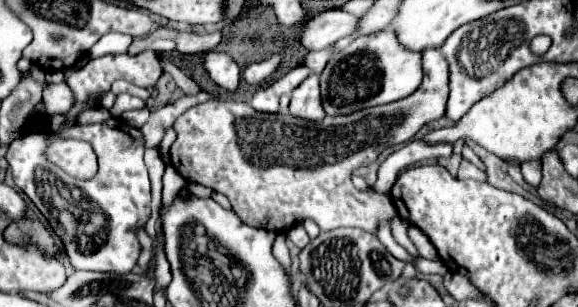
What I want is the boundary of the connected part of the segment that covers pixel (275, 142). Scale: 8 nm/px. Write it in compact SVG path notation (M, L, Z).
M425 50L423 84L415 90L415 94L385 106L373 106L351 114L325 116L319 122L305 122L305 118L295 118L291 114L263 114L243 102L209 100L205 104L189 108L175 120L173 128L177 132L177 140L171 146L171 164L187 182L197 182L215 192L225 194L235 214L247 226L283 232L303 222L305 218L311 218L313 222L319 224L323 232L341 226L355 226L375 234L379 224L383 222L389 224L397 216L395 204L390 195L379 194L372 190L367 192L355 190L351 182L353 170L359 166L369 166L387 146L409 142L423 124L439 120L445 114L447 98L449 98L447 60L443 58L441 50Z

